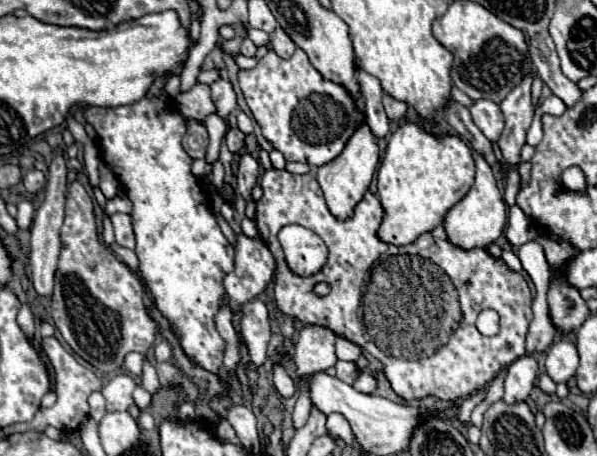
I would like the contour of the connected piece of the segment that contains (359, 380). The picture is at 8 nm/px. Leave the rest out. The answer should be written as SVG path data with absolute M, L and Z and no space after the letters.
M360 373L360 375L356 377L356 381L352 383L352 387L354 387L356 391L360 391L360 393L364 393L364 391L374 391L374 389L368 387L368 385L376 385L376 379L374 379L370 373Z

